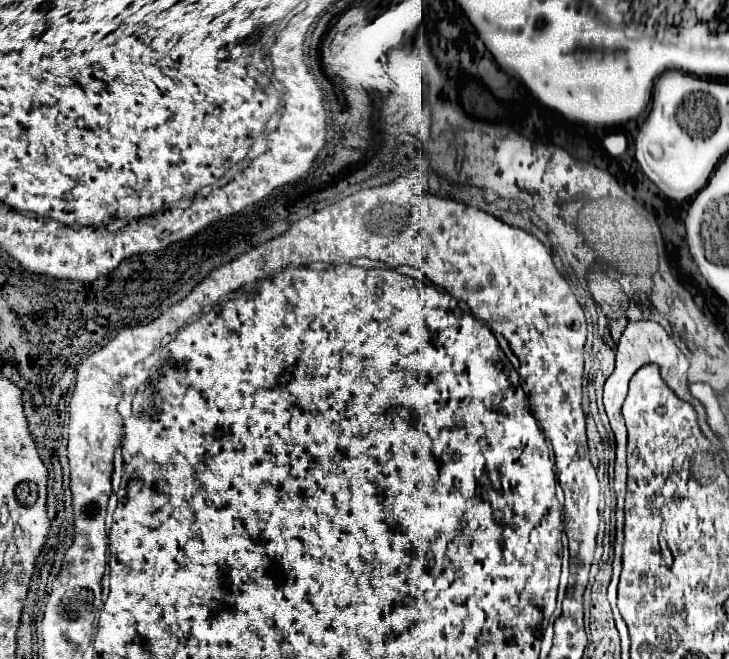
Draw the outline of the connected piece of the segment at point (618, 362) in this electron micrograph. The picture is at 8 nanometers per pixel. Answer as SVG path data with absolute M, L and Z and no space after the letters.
M629 321L629 325L625 327L623 335L621 335L621 341L617 345L617 359L615 359L615 371L611 373L611 377L607 379L605 383L605 393L603 393L603 405L605 405L605 411L607 411L607 417L609 417L609 423L611 423L611 429L615 433L615 441L617 441L617 459L615 459L615 493L617 493L617 507L623 505L623 499L625 499L625 491L627 491L627 485L625 485L625 479L627 479L627 465L625 465L625 443L627 443L627 429L625 429L625 423L623 423L623 415L621 415L621 405L628 393L628 384L633 377L633 373L647 365L647 363L657 363L661 367L661 377L663 381L675 391L677 397L689 401L695 409L697 409L697 415L699 415L699 425L701 425L701 431L711 437L711 429L709 429L709 423L707 423L707 415L705 415L705 409L703 405L689 393L689 383L687 383L687 369L689 369L689 361L687 357L683 355L683 351L673 343L673 339L669 337L669 333L657 323L657 321Z

